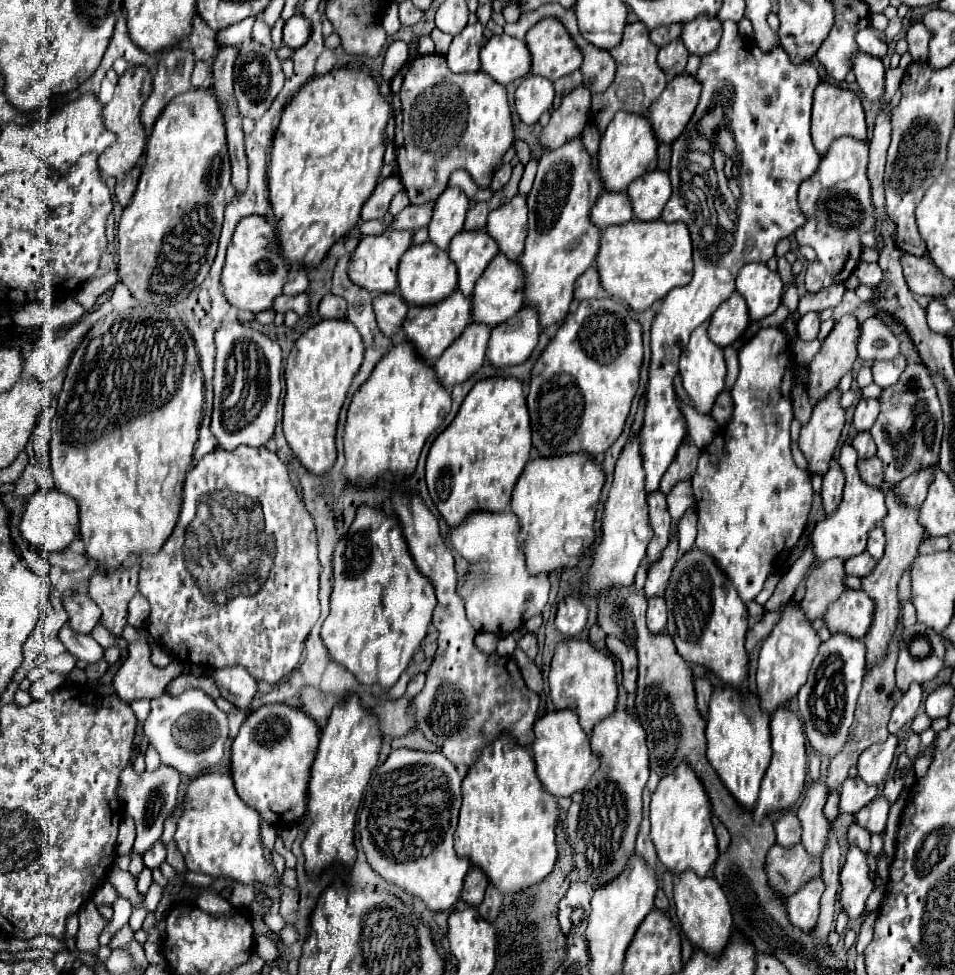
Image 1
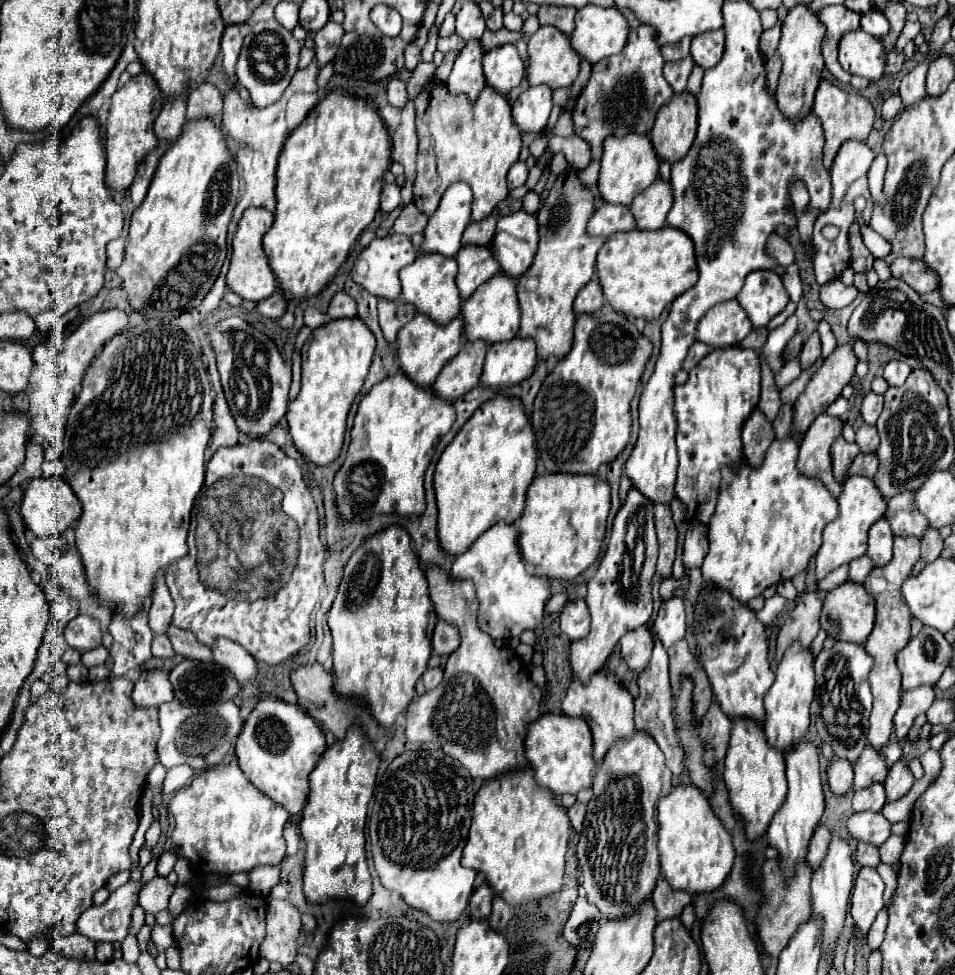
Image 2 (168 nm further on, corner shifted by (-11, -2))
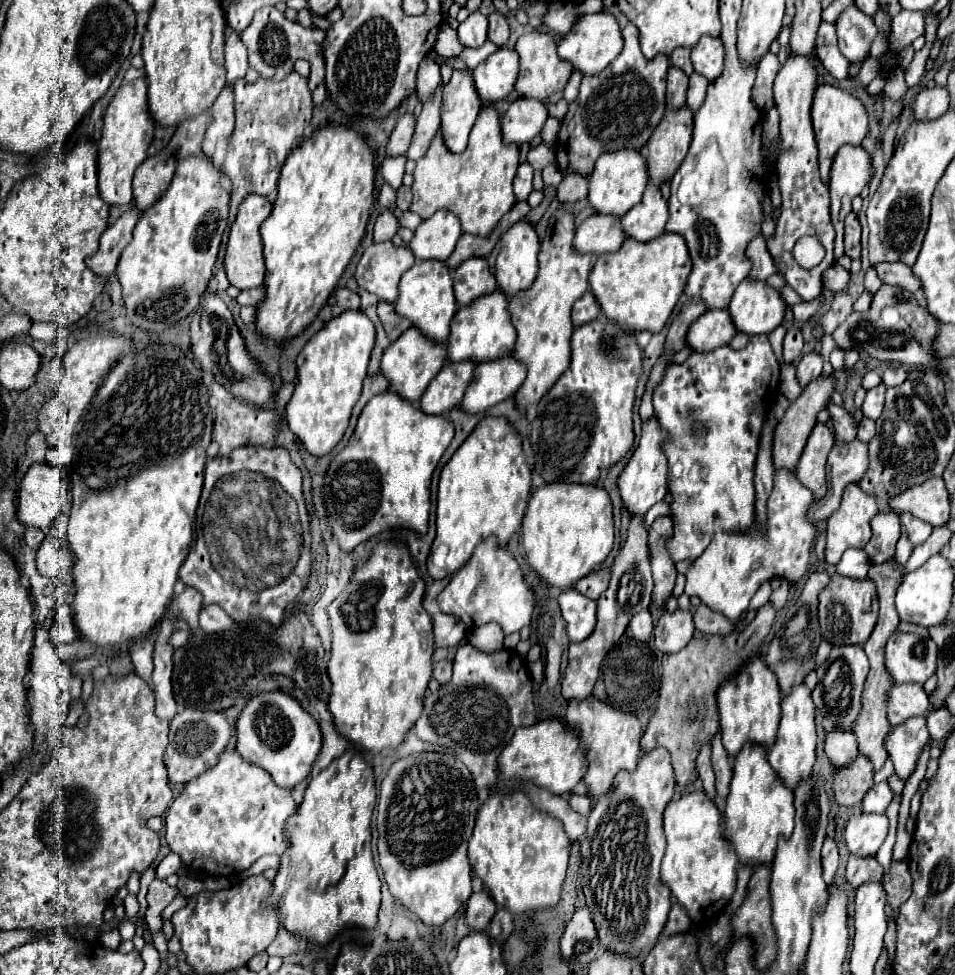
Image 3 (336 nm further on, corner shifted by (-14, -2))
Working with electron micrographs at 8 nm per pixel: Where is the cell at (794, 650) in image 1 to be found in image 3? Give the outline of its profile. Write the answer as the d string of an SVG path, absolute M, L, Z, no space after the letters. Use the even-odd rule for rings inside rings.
M800 683L794 685L792 691L788 695L782 697L782 719L780 719L780 727L778 727L778 735L774 745L768 749L768 761L772 765L772 769L778 773L778 777L788 785L788 787L796 787L796 783L802 777L808 777L812 773L812 765L816 761L816 725L814 725L814 703L810 697L810 689Z

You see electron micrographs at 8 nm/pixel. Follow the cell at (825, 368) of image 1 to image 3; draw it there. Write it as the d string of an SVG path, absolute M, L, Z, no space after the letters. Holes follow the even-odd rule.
M822 375L820 379L814 379L810 381L802 395L790 403L786 415L782 417L782 421L776 425L776 433L774 433L774 467L780 469L780 467L788 467L788 469L794 469L800 455L802 455L802 449L806 445L806 439L810 437L810 431L814 429L816 425L816 417L818 413L830 403L830 397L832 393L836 391L836 379L834 375ZM784 445L784 447L782 447Z

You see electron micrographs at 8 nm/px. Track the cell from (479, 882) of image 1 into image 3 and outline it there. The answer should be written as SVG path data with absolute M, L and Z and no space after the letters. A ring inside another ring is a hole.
M486 889L470 895L468 907L466 907L466 919L474 931L486 931L494 913L496 913L496 903L492 901Z

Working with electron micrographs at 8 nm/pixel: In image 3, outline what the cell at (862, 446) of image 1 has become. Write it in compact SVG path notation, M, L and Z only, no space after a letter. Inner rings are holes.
M864 417L864 419L858 423L858 439L860 439L862 443L870 443L874 435L876 435L876 429L874 429L874 421Z

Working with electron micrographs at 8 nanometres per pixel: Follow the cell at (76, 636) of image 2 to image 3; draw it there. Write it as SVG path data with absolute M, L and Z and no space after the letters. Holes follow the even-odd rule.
M58 603L54 627L50 629L50 639L52 639L56 645L80 641L80 633L76 631L76 625L74 625L74 613L72 613L70 605Z

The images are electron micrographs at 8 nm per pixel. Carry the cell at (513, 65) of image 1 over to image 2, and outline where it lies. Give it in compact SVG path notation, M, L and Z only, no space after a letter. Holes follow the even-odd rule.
M501 45L483 55L483 73L487 85L505 95L523 81L525 63L515 45Z

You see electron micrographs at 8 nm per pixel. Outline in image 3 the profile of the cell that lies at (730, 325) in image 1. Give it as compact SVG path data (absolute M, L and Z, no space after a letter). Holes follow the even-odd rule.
M714 309L712 313L700 315L692 323L688 331L688 345L694 351L714 351L716 347L730 345L736 333L738 329L728 309Z

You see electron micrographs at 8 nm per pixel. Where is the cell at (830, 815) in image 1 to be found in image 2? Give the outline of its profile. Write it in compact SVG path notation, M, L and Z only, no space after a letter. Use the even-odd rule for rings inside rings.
M835 757L827 767L827 777L831 791L835 795L845 795L853 785L853 765L849 765L843 757Z

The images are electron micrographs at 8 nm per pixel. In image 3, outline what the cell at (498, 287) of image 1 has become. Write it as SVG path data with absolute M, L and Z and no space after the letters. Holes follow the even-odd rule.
M496 289L494 293L478 297L478 301L472 301L472 305L466 305L464 309L460 307L456 311L448 337L448 359L450 361L496 359L512 353L514 343L516 329L512 329L512 321L508 317L508 297L504 297L504 293Z

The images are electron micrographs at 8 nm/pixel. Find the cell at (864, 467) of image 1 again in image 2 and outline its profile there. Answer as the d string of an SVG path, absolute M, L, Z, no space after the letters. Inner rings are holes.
M859 453L853 463L847 469L847 477L849 475L863 475L863 477L873 477L877 473L879 461L875 453Z

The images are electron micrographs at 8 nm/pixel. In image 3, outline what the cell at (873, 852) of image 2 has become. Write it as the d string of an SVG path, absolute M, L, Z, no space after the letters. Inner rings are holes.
M850 855L848 867L846 867L846 879L854 885L860 887L864 881L882 881L882 865L876 861L876 857L860 857L860 855Z

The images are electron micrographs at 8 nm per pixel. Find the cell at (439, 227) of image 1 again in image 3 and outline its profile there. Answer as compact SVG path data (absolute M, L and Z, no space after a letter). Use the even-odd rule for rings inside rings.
M440 209L438 213L434 213L432 219L420 223L420 227L414 231L410 249L418 259L446 261L454 251L454 245L460 235L460 219L448 209Z

